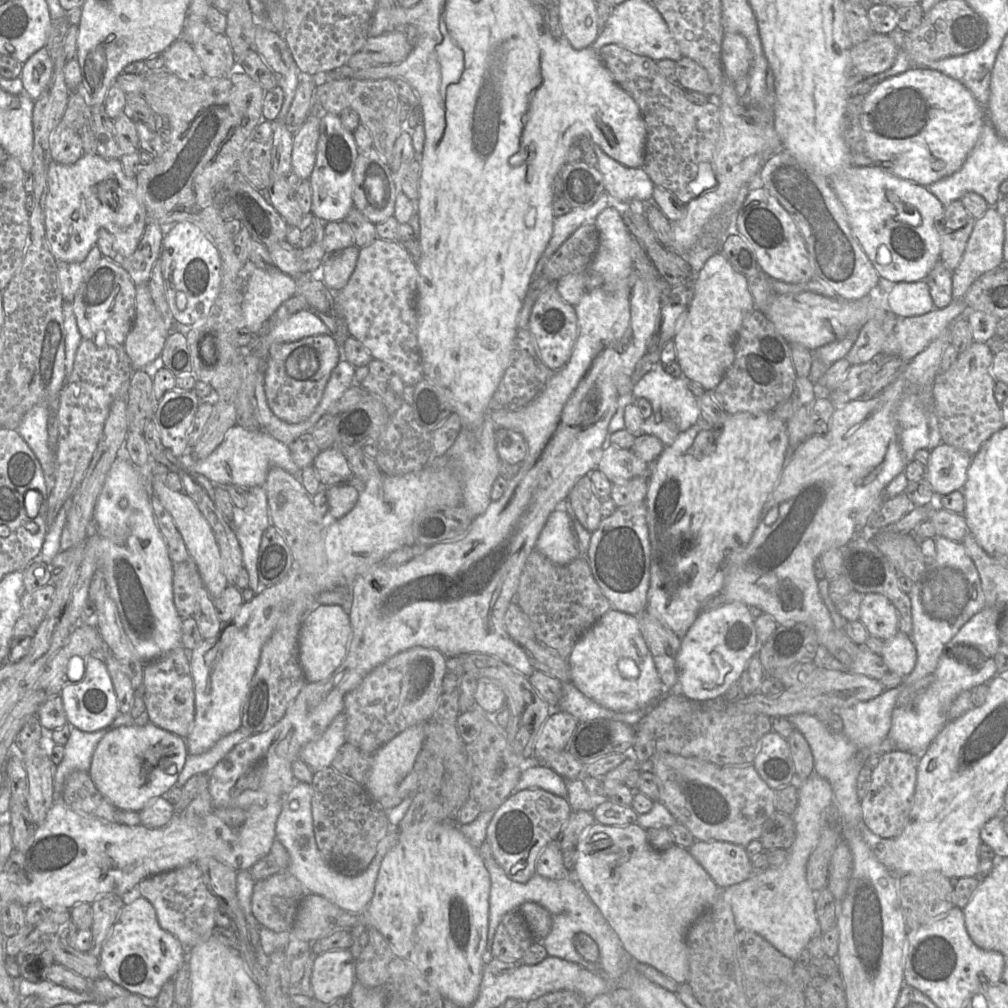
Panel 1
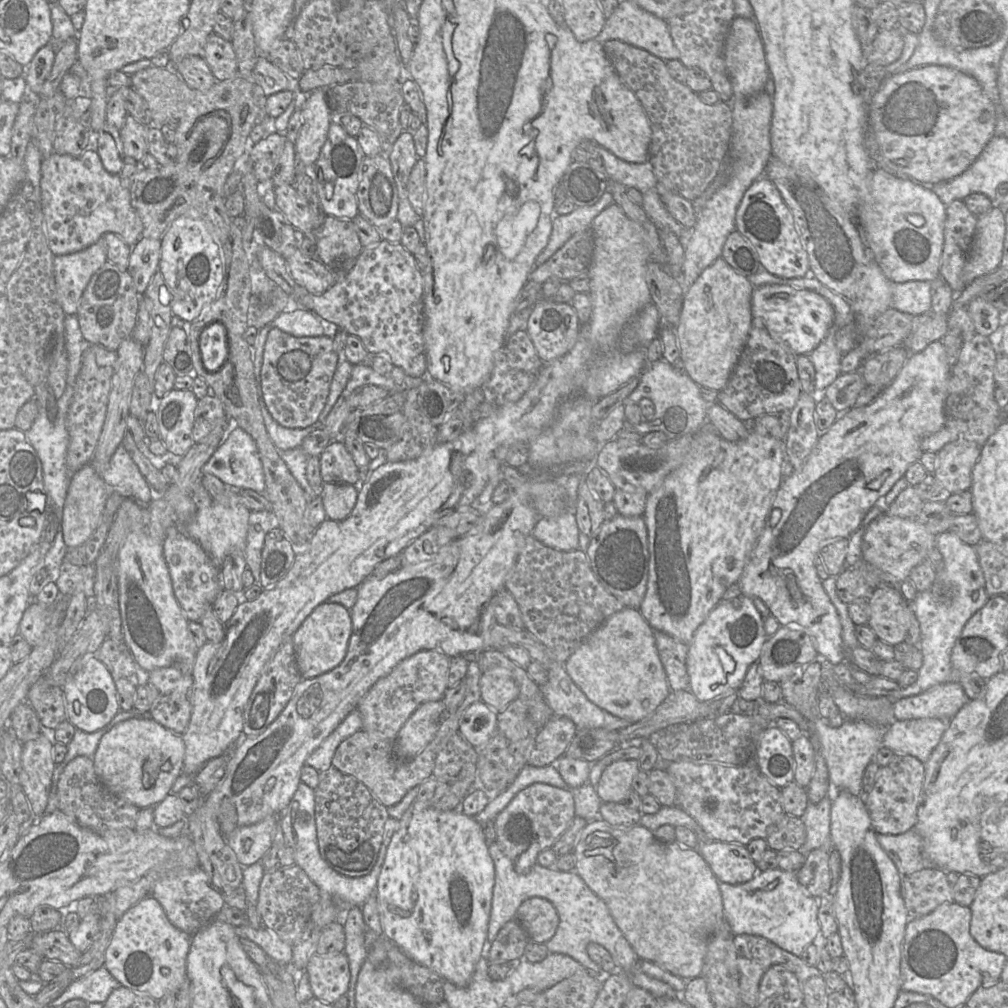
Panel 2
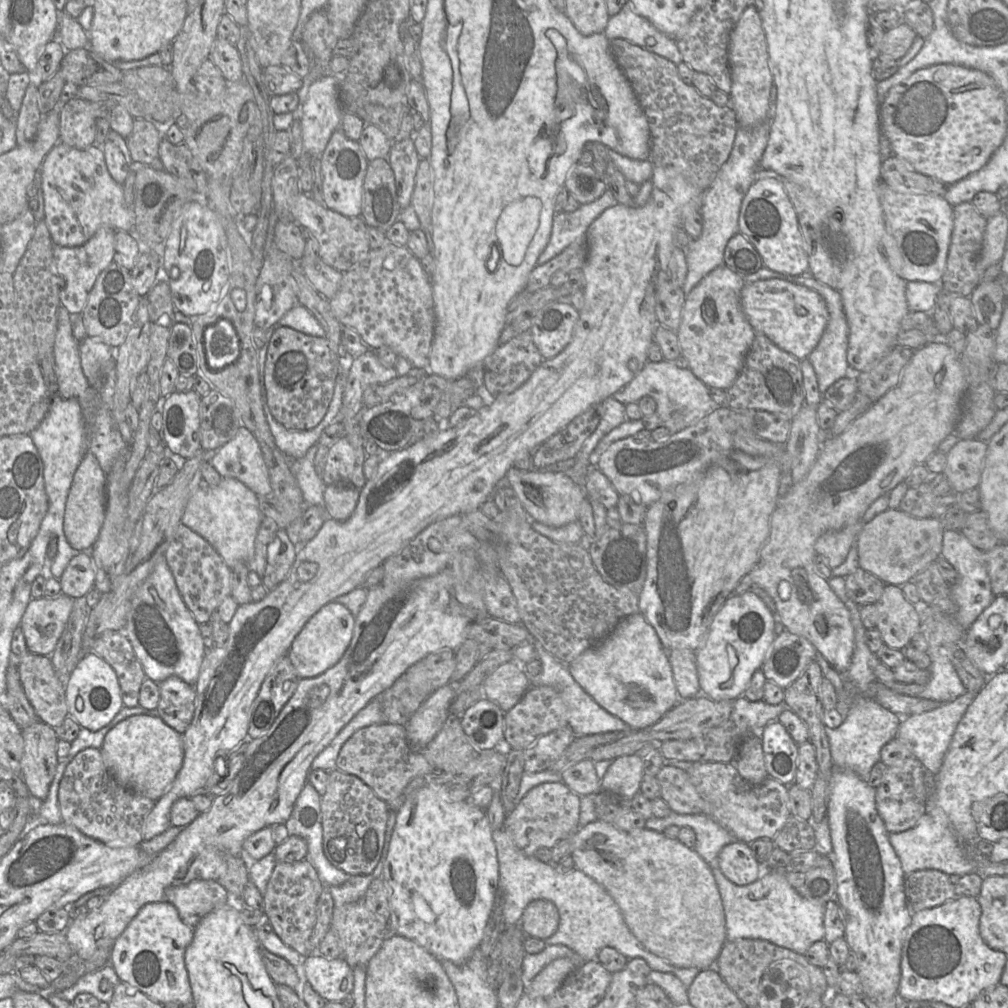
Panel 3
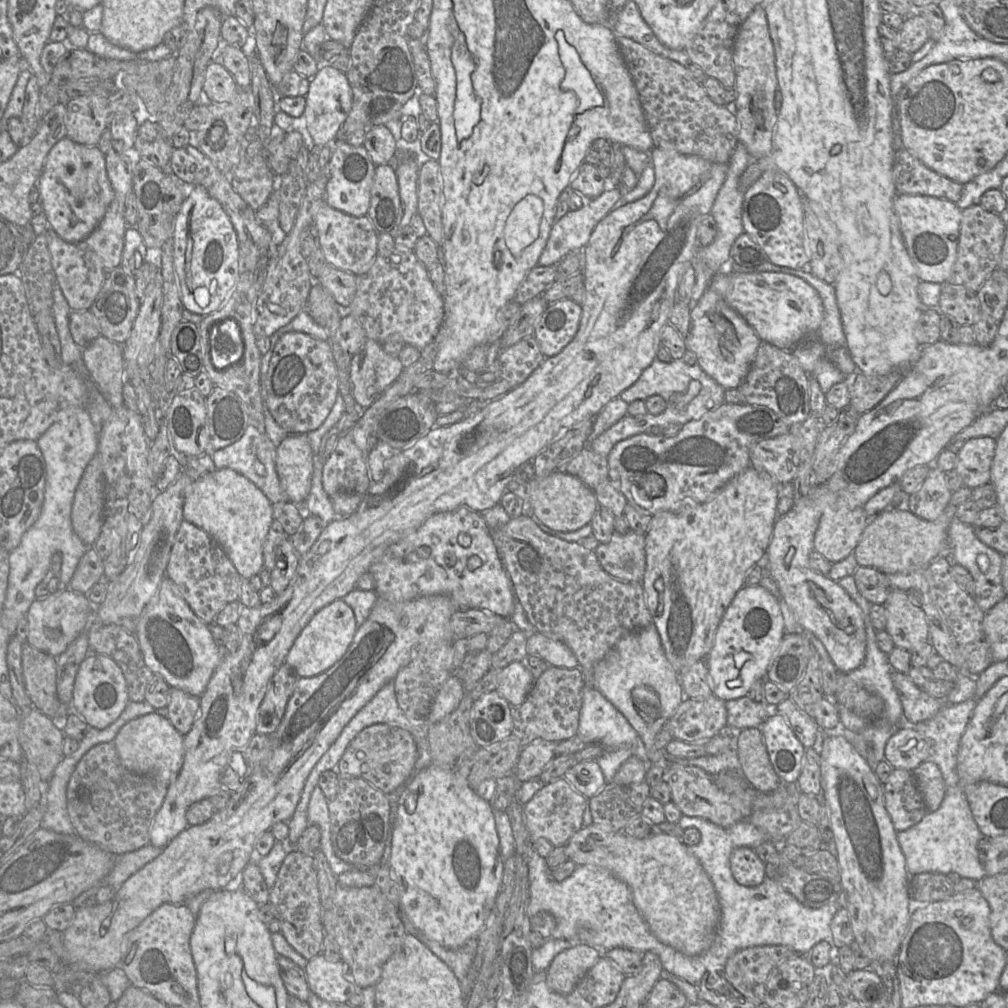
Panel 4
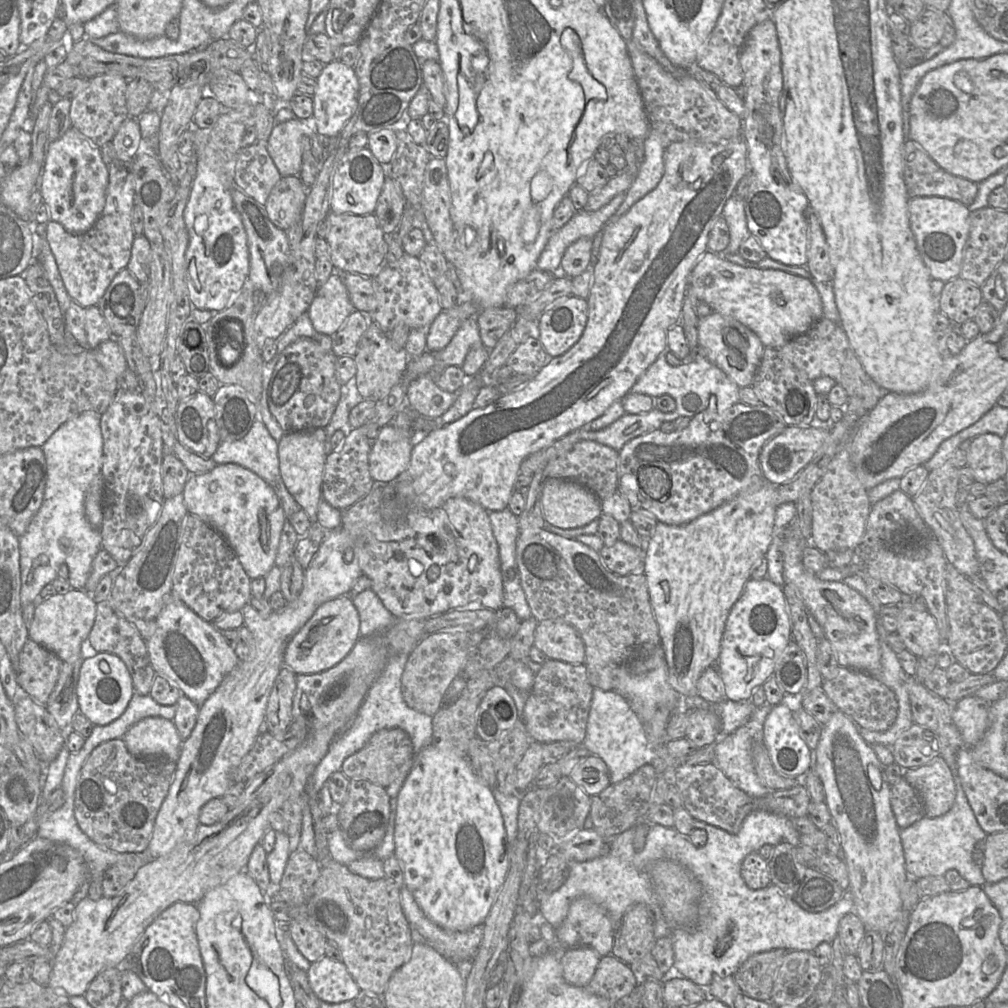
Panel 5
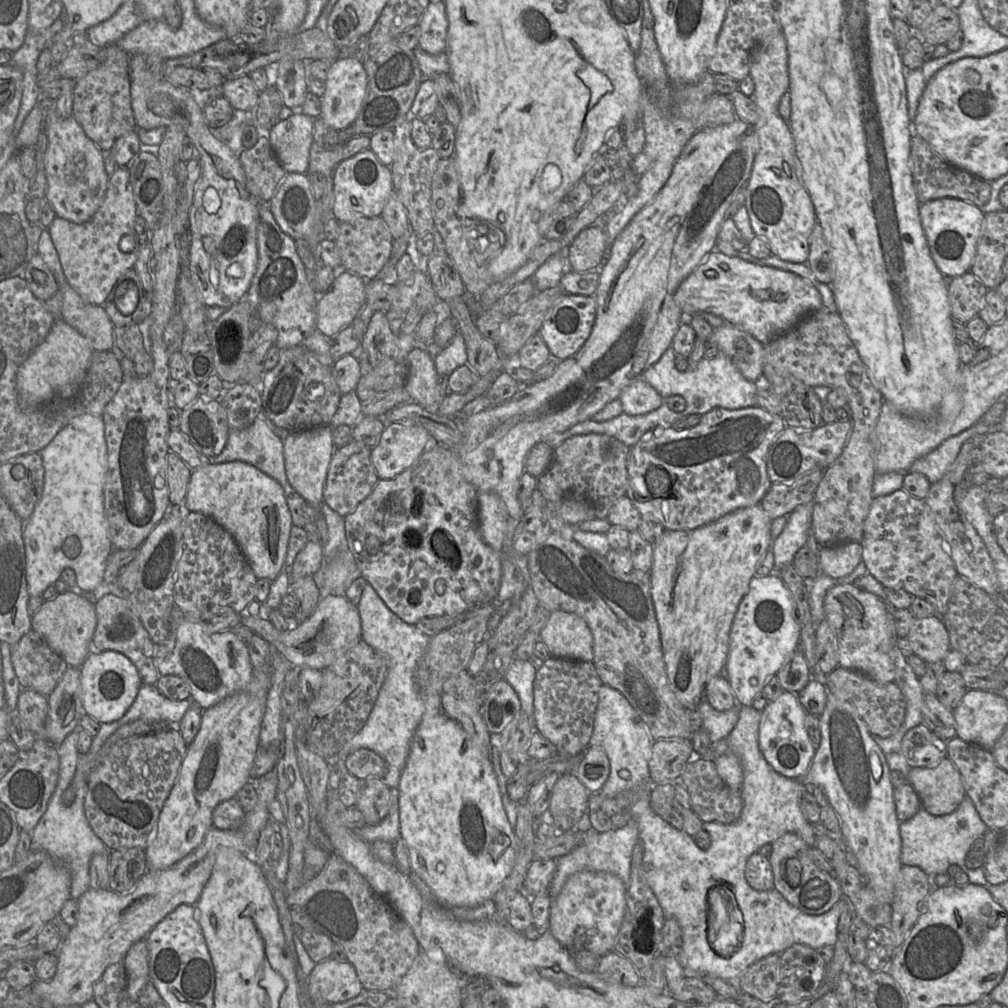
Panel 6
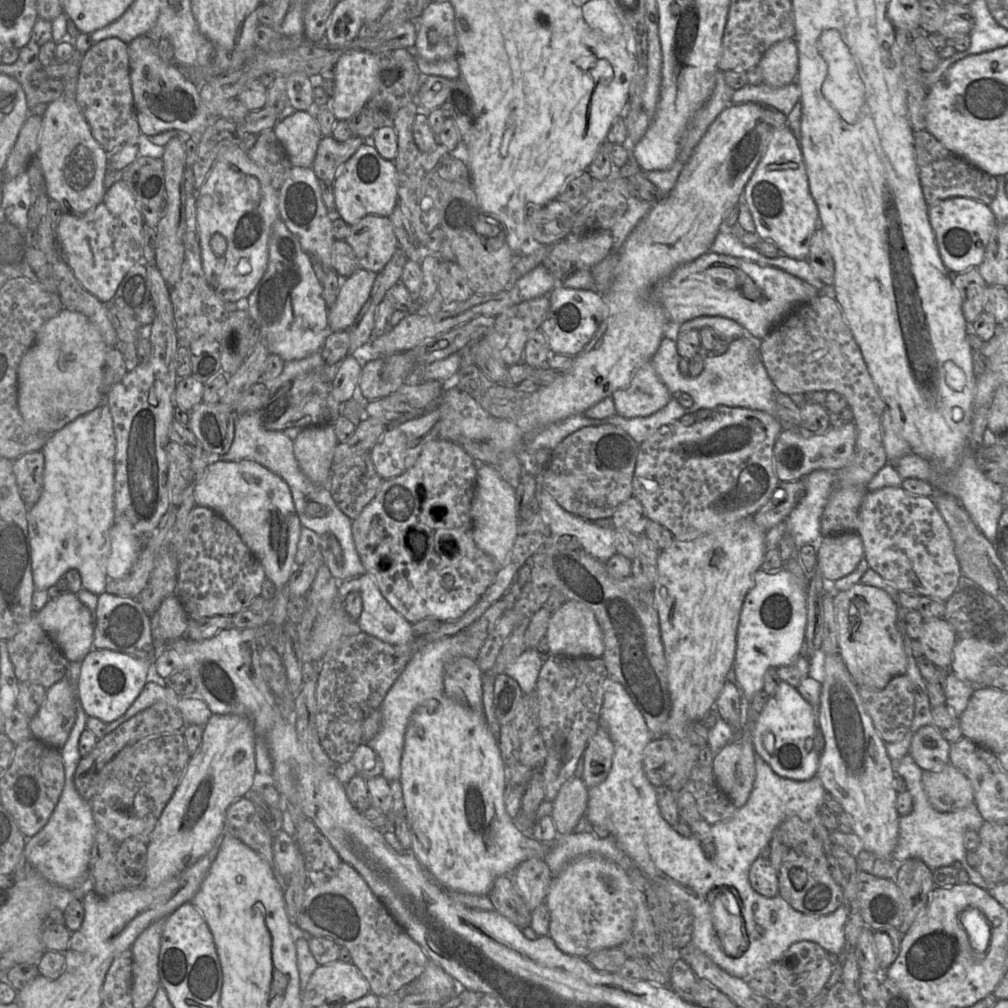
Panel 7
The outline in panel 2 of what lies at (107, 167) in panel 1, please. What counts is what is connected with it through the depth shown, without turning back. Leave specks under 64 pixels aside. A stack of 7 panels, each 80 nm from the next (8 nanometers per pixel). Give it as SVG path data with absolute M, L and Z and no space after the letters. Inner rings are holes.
M85 150L78 157L54 152L44 159L41 163L40 194L48 245L54 255L84 250L108 232L120 236L130 246L142 237L143 223L131 203L130 190L123 187L119 175L111 174L104 168L97 151Z

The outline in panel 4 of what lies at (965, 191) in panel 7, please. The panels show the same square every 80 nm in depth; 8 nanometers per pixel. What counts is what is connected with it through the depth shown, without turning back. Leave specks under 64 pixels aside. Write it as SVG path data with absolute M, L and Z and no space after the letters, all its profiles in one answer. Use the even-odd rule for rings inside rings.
M903 146L894 151L892 177L896 194L928 195L954 203L962 194L963 184L930 169Z

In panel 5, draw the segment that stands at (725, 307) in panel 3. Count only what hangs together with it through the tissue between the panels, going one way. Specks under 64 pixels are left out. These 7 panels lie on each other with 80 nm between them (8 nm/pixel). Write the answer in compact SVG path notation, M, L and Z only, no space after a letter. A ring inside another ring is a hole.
M718 312L700 318L699 346L705 350L706 359L720 368L740 388L751 386L765 350L760 338L739 321Z

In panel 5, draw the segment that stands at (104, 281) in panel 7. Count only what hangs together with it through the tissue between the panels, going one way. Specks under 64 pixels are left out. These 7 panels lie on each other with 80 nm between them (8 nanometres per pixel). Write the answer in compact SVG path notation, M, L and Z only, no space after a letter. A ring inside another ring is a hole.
M115 158L108 166L109 181L103 211L94 225L83 234L72 234L60 223L49 220L46 239L55 257L66 291L72 301L83 307L96 306L103 297L114 277L127 268L131 257L131 249L135 233L132 226L132 210L134 206L134 173L133 160Z

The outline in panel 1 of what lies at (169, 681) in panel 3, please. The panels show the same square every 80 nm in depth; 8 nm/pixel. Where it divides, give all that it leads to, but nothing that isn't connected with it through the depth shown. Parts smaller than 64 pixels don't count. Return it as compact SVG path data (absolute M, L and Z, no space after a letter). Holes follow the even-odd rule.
M183 646L144 663L142 692L149 721L185 739L193 725L195 708L188 651Z

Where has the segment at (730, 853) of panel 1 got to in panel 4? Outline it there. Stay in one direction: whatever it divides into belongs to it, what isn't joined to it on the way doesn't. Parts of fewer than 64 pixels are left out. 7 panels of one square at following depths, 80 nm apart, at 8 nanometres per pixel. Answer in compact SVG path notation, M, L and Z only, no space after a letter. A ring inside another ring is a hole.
M741 846L730 855L730 867L734 879L744 886L757 886L766 878L766 864L753 848Z

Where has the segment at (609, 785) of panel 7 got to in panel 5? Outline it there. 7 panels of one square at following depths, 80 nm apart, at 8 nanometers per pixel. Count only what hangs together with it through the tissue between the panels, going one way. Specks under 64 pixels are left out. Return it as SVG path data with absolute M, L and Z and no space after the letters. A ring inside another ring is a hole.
M593 689L583 745L605 762L610 784L628 778L650 762L650 746L644 727L627 701L615 691ZM768 703L756 708L749 720L734 732L721 736L714 744L715 756L712 763L742 791L752 797L761 797L772 790L769 790L759 779L752 760L752 747L756 742L763 742L763 726L766 717L770 713L773 706ZM754 810L745 817L736 834L696 819L693 826L707 832L707 842L703 847L696 847L688 835L674 827L651 824L644 848L634 854L633 864L646 874L653 892L646 865L663 858L682 864L700 882L702 895L697 923L692 928L673 926L670 933L674 949L673 968L695 984L708 987L715 977L733 976L756 953L778 948L813 952L822 942L832 943L837 936L840 919L854 912L853 901L846 892L828 909L809 912L773 883L761 889L747 886L741 876L741 865L748 854L757 852L764 844L775 846L788 842L794 846L802 845L800 833L788 817L766 810Z

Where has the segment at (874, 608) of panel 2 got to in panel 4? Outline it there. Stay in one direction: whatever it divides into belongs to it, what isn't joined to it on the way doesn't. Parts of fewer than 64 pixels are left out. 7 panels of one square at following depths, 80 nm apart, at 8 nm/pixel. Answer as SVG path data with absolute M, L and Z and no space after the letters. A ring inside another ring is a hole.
M893 588L886 602L882 605L886 610L885 631L891 636L895 647L911 652L915 649L922 649L927 644L930 645L929 625L926 615L922 607L917 607L911 603L904 591Z

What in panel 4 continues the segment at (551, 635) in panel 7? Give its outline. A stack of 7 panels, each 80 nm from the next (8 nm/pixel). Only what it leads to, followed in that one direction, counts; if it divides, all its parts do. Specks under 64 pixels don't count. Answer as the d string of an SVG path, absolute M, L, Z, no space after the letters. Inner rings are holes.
M539 632L529 636L526 651L528 655L539 656L555 667L573 669L579 665L574 653L566 644Z

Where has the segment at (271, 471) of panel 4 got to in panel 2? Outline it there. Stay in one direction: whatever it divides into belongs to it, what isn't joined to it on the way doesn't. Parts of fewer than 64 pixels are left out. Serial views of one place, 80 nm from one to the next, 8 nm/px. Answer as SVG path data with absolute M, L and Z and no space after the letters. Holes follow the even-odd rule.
M232 425L202 474L212 474L232 488L264 493L265 476L254 439L242 428Z

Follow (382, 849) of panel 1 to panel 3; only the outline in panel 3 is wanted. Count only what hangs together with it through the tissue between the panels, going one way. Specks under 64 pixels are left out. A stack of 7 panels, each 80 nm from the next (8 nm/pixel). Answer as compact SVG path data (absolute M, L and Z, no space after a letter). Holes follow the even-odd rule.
M307 783L303 786L292 810L292 813L288 820L285 822L289 836L299 836L306 840L308 845L308 852L305 859L307 859L315 868L320 881L329 887L341 885L345 882L354 885L357 889L367 890L370 883L379 877L382 877L382 872L384 869L384 860L387 847L391 841L391 836L396 824L396 813L393 813L392 810L389 810L389 816L386 826L385 833L385 842L382 851L380 861L378 862L376 868L371 874L368 875L350 875L346 872L333 866L328 859L326 858L323 850L323 826L322 826L322 813L321 813L321 795L316 791L316 789L310 784Z

